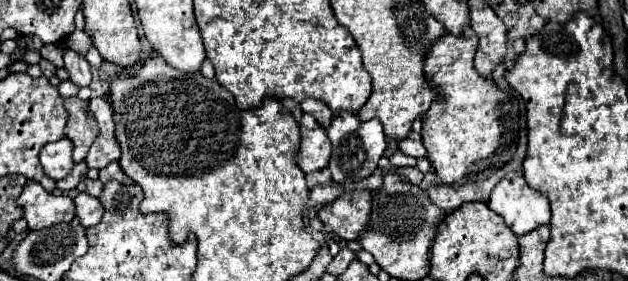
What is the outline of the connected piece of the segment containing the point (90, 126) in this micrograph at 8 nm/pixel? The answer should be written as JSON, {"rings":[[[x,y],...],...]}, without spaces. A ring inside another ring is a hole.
{"rings":[[[68,97],[64,101],[64,107],[68,111],[68,125],[64,129],[64,135],[74,143],[74,155],[72,155],[74,163],[80,163],[84,161],[92,141],[98,135],[98,125],[86,101],[78,97]]]}

